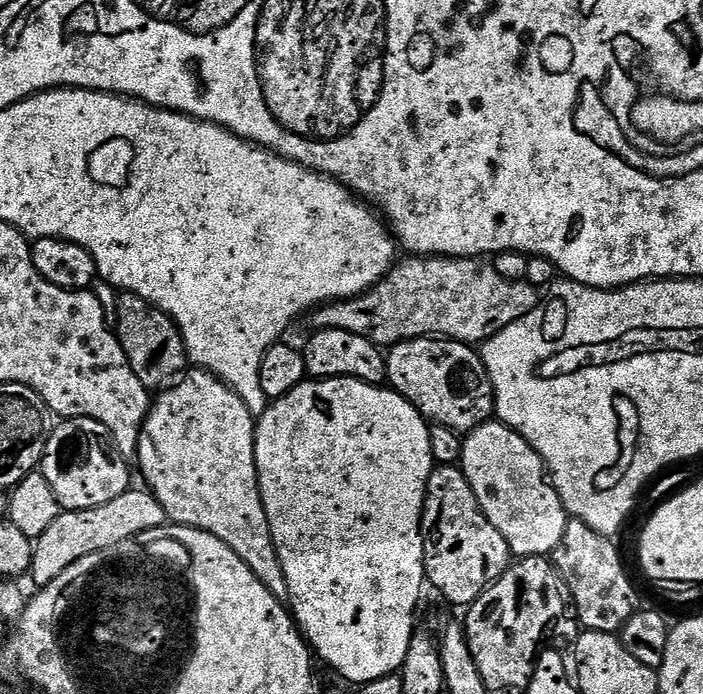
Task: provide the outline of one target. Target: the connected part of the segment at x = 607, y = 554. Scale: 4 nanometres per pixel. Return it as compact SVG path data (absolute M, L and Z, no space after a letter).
M569 519L566 530L562 534L562 540L558 542L556 549L550 553L550 559L556 566L556 571L570 597L570 604L576 607L576 616L580 619L580 628L590 632L619 633L626 622L641 607L640 596L620 561L620 552L615 548L609 537L598 534L590 526L586 526L578 519Z

